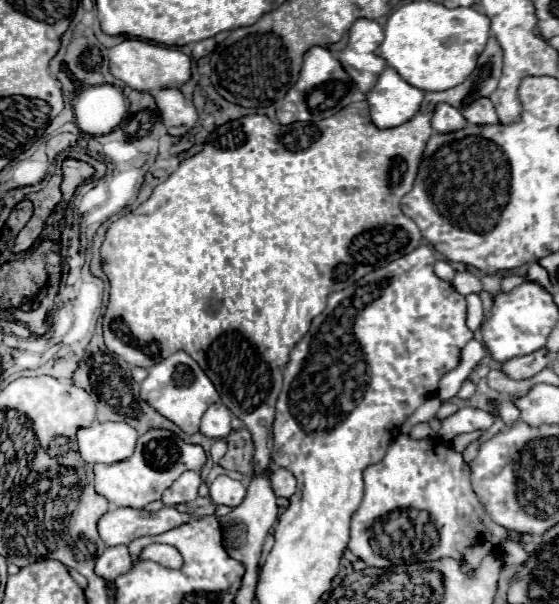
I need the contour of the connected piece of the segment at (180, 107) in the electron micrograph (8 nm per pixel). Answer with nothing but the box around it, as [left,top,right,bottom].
[153,88,197,136]

